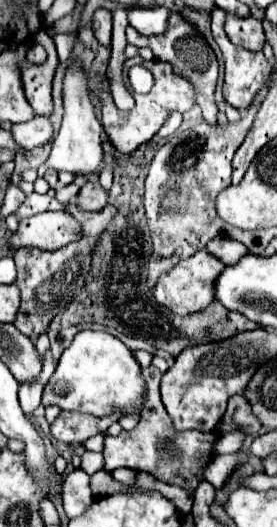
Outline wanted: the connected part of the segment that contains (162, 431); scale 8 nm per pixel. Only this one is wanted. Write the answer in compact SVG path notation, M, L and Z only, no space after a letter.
M156 367L142 369L142 377L146 381L146 393L142 403L142 417L138 425L130 431L122 430L120 437L106 437L104 439L104 469L114 471L118 467L130 467L136 471L148 471L164 483L178 485L190 493L194 493L200 479L196 475L210 463L214 457L214 445L218 441L216 433L202 433L202 431L174 431L170 417L160 401L160 377L162 373Z

